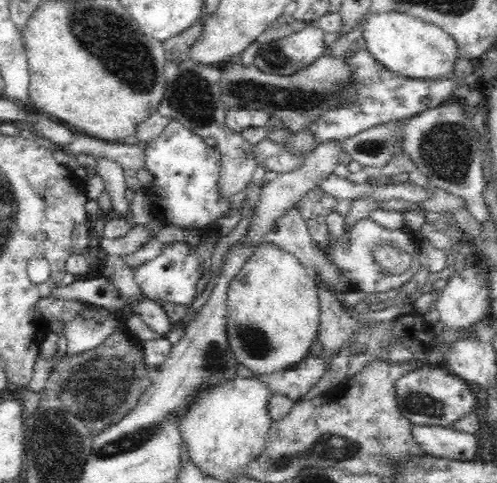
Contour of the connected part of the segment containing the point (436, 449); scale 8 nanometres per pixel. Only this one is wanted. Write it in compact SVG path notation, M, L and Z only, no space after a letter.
M412 423L408 435L430 457L471 461L477 450L474 436L446 426Z

